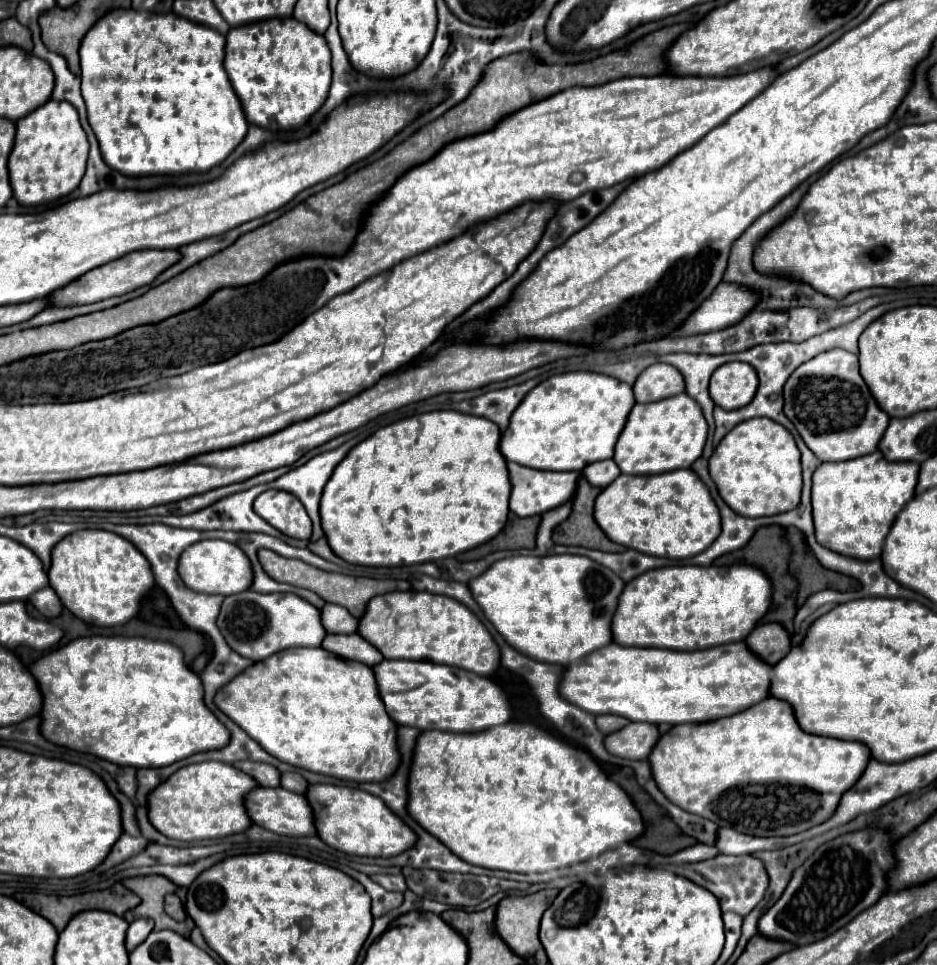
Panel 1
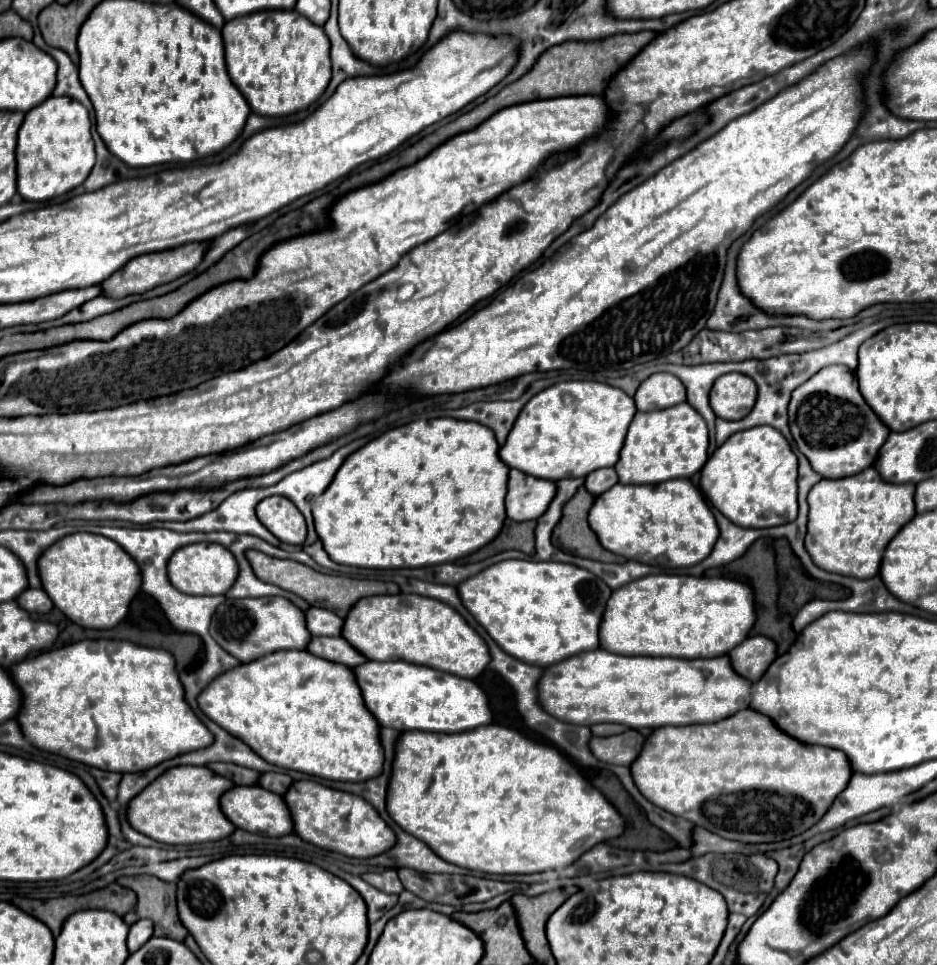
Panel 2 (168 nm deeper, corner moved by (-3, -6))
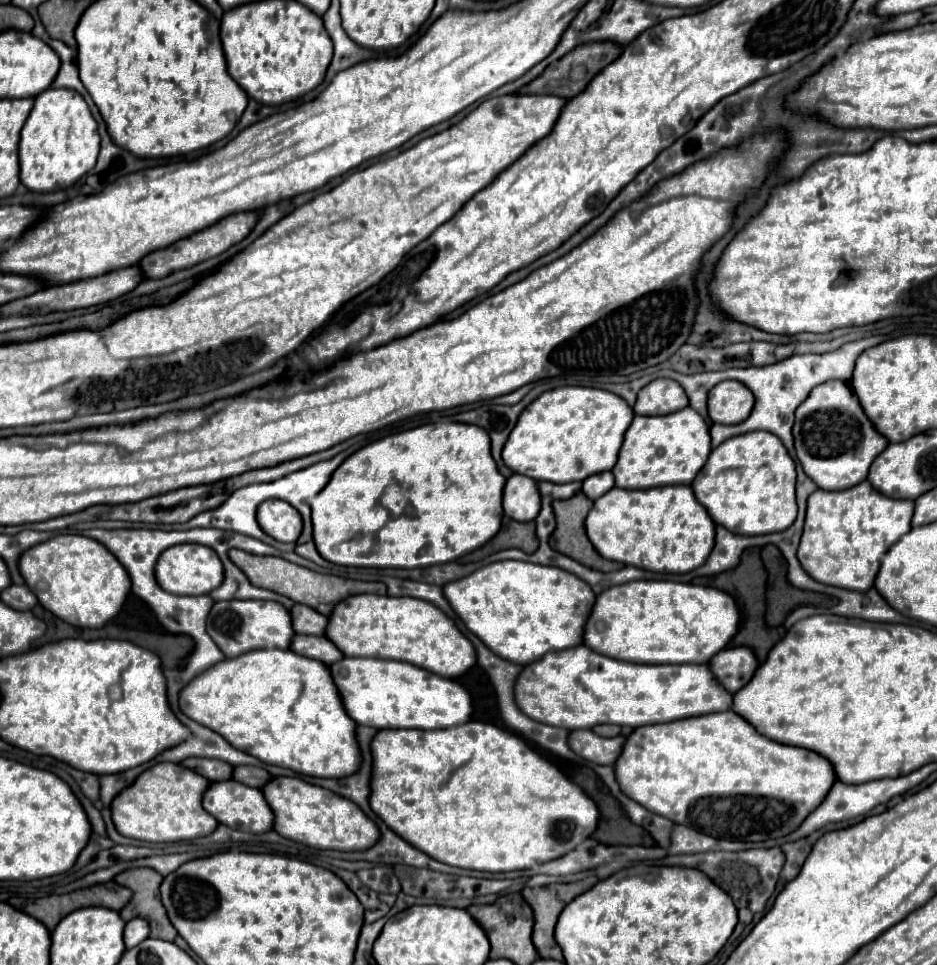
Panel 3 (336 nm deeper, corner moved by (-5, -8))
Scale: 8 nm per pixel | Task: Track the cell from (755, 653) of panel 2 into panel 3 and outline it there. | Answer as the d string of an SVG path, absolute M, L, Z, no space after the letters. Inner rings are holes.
M732 647L732 649L722 649L720 653L716 653L708 661L708 667L720 687L724 687L730 693L736 693L742 685L750 681L752 673L758 667L758 661L752 649Z

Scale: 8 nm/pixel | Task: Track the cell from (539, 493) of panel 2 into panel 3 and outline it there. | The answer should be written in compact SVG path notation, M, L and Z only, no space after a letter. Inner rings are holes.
M512 475L504 485L504 513L514 521L532 521L540 511L536 481L524 475Z

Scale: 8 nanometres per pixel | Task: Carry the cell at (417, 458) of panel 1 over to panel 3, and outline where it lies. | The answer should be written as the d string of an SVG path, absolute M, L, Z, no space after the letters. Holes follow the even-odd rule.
M441 420L374 441L350 455L312 501L312 527L318 553L346 567L438 565L472 553L490 541L502 523L504 477L490 455L488 433L478 425Z

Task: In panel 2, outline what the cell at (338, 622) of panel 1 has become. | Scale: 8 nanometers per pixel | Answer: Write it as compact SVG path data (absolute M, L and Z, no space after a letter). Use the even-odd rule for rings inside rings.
M310 607L306 611L306 627L312 635L328 635L328 637L338 637L342 633L344 621L328 609L322 607Z

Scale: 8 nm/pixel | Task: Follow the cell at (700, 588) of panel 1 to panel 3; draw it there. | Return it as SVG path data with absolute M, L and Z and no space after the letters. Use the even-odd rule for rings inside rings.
M630 581L596 595L592 613L584 625L582 643L600 655L630 663L708 663L736 635L740 611L736 601L714 587L676 581Z

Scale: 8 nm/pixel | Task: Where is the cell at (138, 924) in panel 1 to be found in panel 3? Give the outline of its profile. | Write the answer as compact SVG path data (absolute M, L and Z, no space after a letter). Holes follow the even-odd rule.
M136 917L136 919L128 921L126 929L124 929L124 945L126 945L126 949L136 947L144 939L148 939L148 935L150 935L148 933L148 921L144 921L142 917Z

